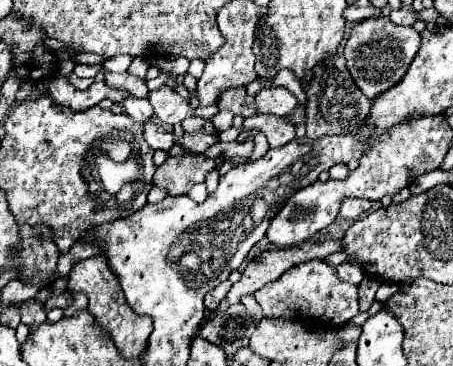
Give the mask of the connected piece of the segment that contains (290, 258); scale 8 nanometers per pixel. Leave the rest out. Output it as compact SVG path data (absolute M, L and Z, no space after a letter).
M307 240L307 242L303 242L303 246L295 246L295 248L287 248L287 250L267 250L267 252L263 252L257 260L251 260L251 262L247 264L247 268L243 270L241 280L233 284L233 288L231 288L231 292L227 294L227 298L225 298L215 310L207 310L203 322L205 322L207 318L213 318L217 312L221 314L221 312L227 310L231 304L239 304L243 296L255 294L255 292L261 290L265 284L277 280L277 278L279 278L283 272L287 272L289 268L293 268L293 266L297 266L297 264L303 264L303 262L307 262L307 260L311 260L311 258L325 258L325 256L329 256L331 252L339 252L339 250L341 250L341 242L339 242L339 240L319 240L319 242L317 242L317 240Z

